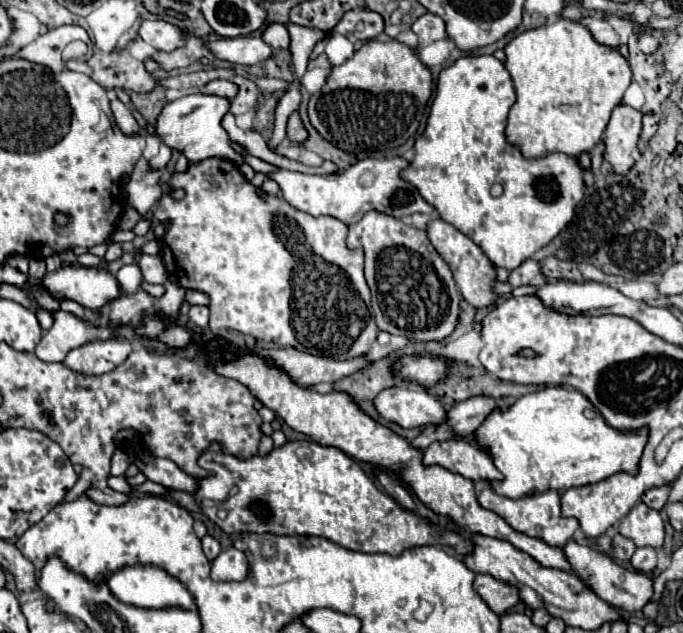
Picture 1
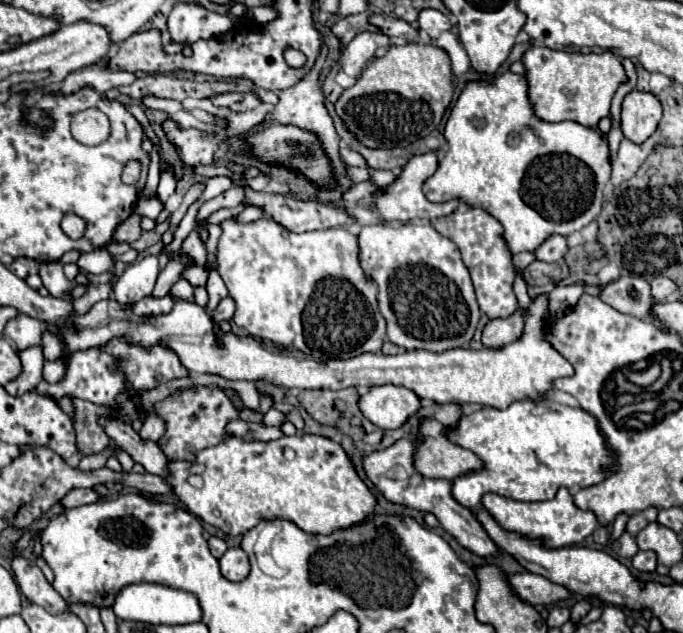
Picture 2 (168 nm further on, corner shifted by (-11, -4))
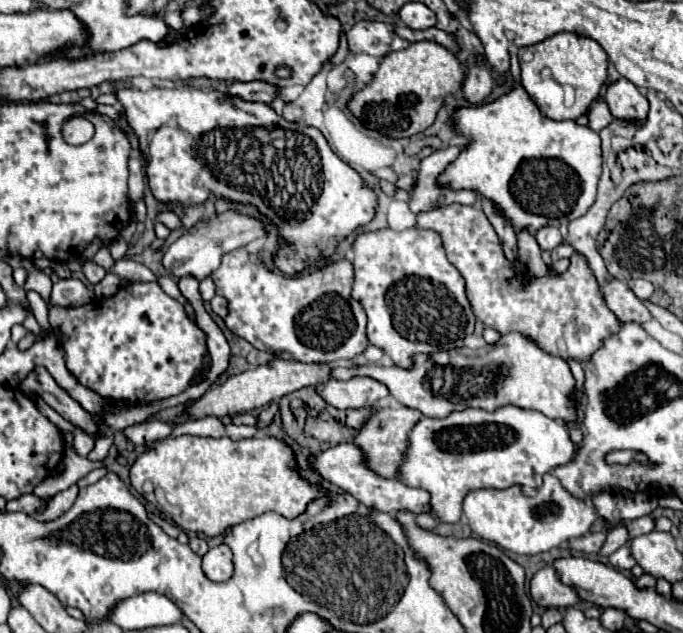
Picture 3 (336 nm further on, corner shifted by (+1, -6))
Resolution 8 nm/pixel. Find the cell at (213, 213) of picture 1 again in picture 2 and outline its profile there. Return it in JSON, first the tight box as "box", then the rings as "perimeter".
{"box":[216,217,386,359],"perimeter":[[[230,217],[220,223],[222,235],[216,249],[216,271],[236,303],[232,321],[252,337],[272,341],[286,349],[298,349],[314,359],[352,359],[362,353],[378,353],[386,337],[386,321],[378,311],[376,285],[358,263],[358,237],[342,227],[292,233],[272,217],[240,223]]]}

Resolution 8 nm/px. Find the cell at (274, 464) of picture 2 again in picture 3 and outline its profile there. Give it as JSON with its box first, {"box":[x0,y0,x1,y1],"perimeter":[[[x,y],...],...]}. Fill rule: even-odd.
{"box":[130,435,326,537],"perimeter":[[[180,435],[180,437],[156,439],[156,441],[148,443],[146,449],[134,459],[134,463],[130,467],[130,483],[148,503],[160,507],[166,521],[172,521],[174,525],[182,527],[184,531],[204,533],[208,537],[220,535],[228,527],[234,527],[238,523],[244,523],[258,515],[264,515],[268,511],[274,511],[288,519],[294,519],[296,515],[300,515],[304,511],[304,507],[312,499],[326,495],[324,489],[310,485],[306,479],[302,479],[298,475],[292,449],[274,437],[252,437],[252,439],[232,441],[228,437],[214,439],[214,437]],[[146,483],[152,485],[152,491],[144,491]],[[154,489],[162,489],[166,505],[158,503]]]}

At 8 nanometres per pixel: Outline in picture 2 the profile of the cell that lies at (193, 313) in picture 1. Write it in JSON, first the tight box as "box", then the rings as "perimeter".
{"box":[210,296,235,323],"perimeter":[[[227,296],[220,301],[218,307],[216,307],[216,311],[210,313],[210,317],[212,317],[214,323],[218,323],[218,321],[222,321],[222,319],[230,319],[230,317],[233,317],[235,309],[234,300]]]}

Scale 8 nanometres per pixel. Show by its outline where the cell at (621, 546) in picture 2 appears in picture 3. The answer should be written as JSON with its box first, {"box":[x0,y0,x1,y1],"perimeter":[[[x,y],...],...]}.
{"box":[568,531,606,553],"perimeter":[[[602,531],[602,533],[586,533],[586,535],[578,537],[578,539],[568,541],[568,547],[574,549],[574,551],[580,551],[580,553],[598,553],[604,539],[606,539],[606,531]]]}

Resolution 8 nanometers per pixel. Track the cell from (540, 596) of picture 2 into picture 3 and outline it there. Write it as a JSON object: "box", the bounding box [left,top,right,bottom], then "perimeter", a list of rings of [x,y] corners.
{"box":[530,567,580,609],"perimeter":[[[544,567],[532,577],[530,593],[532,593],[532,599],[542,607],[566,609],[580,603],[578,593],[570,585],[562,583],[560,575],[552,567]]]}

